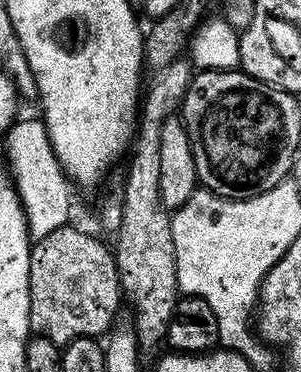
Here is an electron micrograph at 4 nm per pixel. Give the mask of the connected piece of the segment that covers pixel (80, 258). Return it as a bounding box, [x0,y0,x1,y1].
[29,227,122,346]

